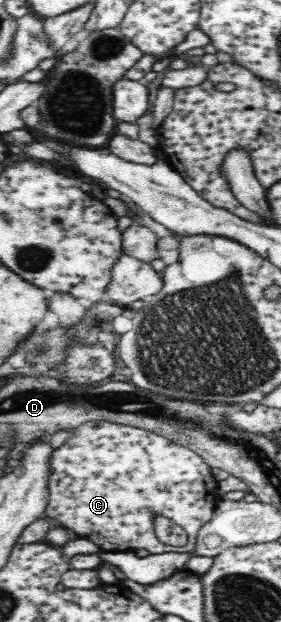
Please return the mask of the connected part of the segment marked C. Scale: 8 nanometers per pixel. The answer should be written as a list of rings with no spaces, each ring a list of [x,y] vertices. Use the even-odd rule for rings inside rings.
[[[93,419],[79,423],[73,434],[51,456],[49,504],[44,518],[73,530],[77,537],[93,541],[103,551],[143,548],[151,554],[190,554],[195,550],[200,528],[211,520],[219,496],[218,482],[212,477],[210,466],[189,447],[139,427]],[[153,513],[163,513],[184,528],[188,536],[187,544],[174,547],[161,542],[154,531]]]

